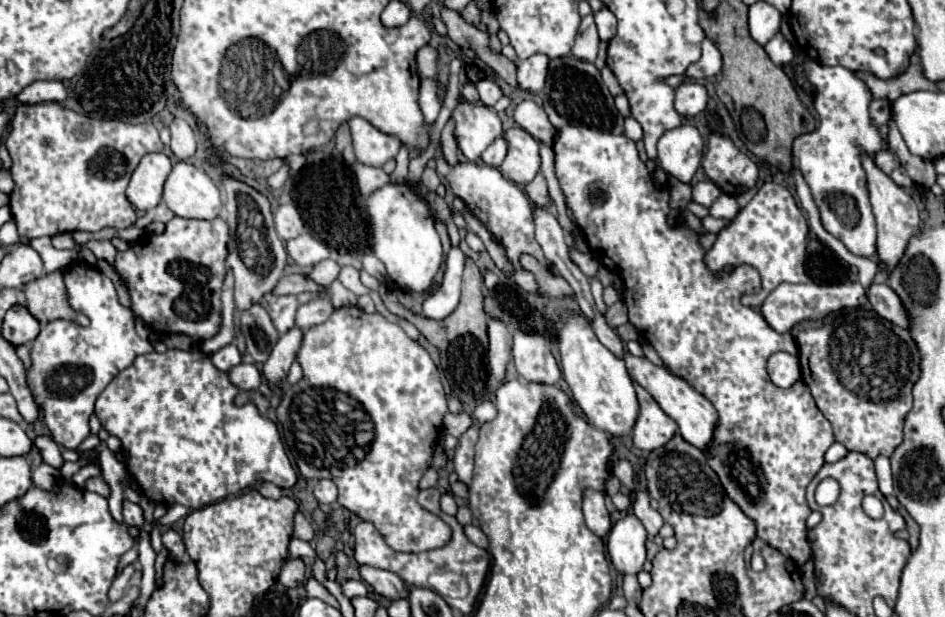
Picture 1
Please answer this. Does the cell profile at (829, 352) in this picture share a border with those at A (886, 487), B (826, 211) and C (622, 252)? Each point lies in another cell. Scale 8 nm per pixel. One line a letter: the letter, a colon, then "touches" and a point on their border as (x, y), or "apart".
A: touches (881, 455)
B: apart
C: touches (819, 409)

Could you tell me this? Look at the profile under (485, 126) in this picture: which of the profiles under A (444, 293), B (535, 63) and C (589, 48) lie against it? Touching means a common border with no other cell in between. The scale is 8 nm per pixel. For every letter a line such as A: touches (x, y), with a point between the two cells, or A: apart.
A: apart
B: apart
C: apart

